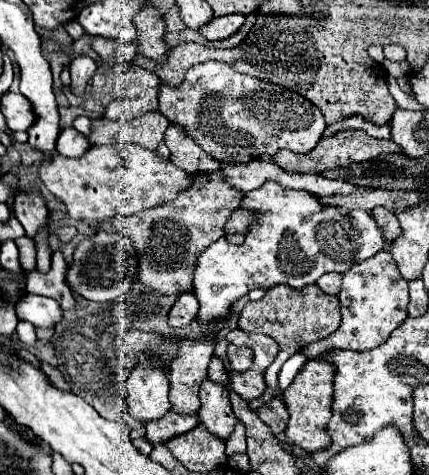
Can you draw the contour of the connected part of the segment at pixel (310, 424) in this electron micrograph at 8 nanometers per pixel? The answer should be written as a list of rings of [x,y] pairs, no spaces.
[[[330,351],[322,353],[316,359],[306,361],[306,367],[296,375],[292,385],[282,393],[282,401],[290,413],[290,423],[286,429],[286,435],[290,443],[302,447],[310,455],[318,449],[326,449],[330,445],[330,437],[326,435],[326,423],[330,421],[330,405],[332,405],[332,381],[334,381],[334,365],[326,361],[326,355]]]

